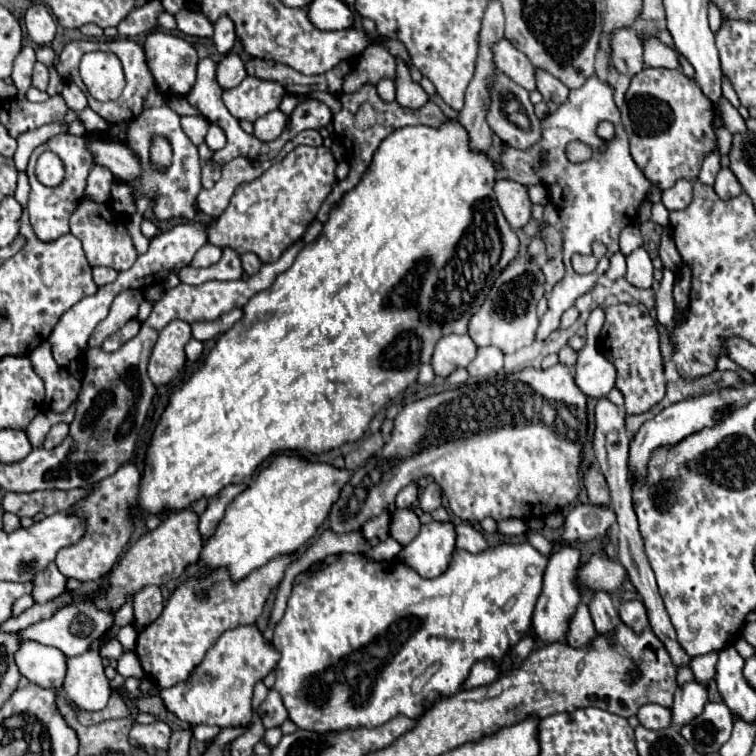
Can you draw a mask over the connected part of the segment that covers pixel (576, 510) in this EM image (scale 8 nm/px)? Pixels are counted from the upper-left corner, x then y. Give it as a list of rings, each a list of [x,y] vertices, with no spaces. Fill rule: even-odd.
[[[577,505],[565,517],[563,539],[567,543],[589,541],[593,537],[605,537],[607,529],[615,523],[615,513],[611,509],[601,509],[595,505]]]

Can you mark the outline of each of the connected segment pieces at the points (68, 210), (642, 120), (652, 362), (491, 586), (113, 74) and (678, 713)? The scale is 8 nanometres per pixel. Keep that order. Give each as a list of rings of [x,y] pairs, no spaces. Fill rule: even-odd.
[[[59,133],[55,137],[51,137],[49,141],[45,141],[43,145],[39,145],[31,159],[29,159],[29,167],[27,167],[27,175],[29,175],[29,183],[31,183],[31,193],[29,193],[29,203],[27,203],[27,211],[29,211],[29,221],[31,221],[31,227],[35,231],[35,235],[41,239],[41,241],[55,241],[59,239],[61,235],[67,235],[69,233],[69,217],[71,213],[75,211],[75,205],[81,201],[83,197],[83,191],[85,191],[85,185],[87,185],[87,175],[89,175],[89,169],[95,165],[91,153],[87,153],[85,149],[85,141],[89,139],[89,135],[85,137],[73,137],[69,133]],[[45,151],[53,151],[57,157],[61,157],[63,165],[65,165],[65,177],[63,177],[63,183],[61,187],[47,187],[43,185],[37,175],[35,175],[35,163],[39,159],[41,153]]]
[[[643,67],[631,79],[621,117],[635,163],[661,191],[669,189],[677,179],[695,181],[703,157],[715,147],[711,103],[703,97],[695,81],[685,77],[679,69]]]
[[[617,303],[605,309],[607,319],[599,335],[599,351],[615,365],[617,383],[615,387],[625,397],[625,413],[641,415],[651,411],[665,397],[665,375],[663,359],[659,353],[659,333],[649,309],[639,303]]]
[[[527,541],[525,543],[503,543],[499,547],[489,547],[483,553],[467,553],[463,549],[457,549],[453,555],[453,561],[445,573],[441,573],[435,579],[425,579],[417,571],[413,571],[409,565],[405,565],[399,559],[393,561],[369,561],[363,555],[355,553],[341,553],[341,555],[329,555],[323,561],[313,563],[309,569],[313,575],[307,575],[305,571],[299,573],[293,581],[293,591],[287,601],[287,611],[283,619],[277,623],[273,631],[273,645],[281,651],[281,659],[277,663],[275,675],[275,689],[281,693],[283,703],[289,711],[289,719],[299,727],[299,729],[311,729],[317,733],[325,733],[331,729],[349,729],[349,727],[379,727],[387,723],[391,717],[403,713],[411,719],[417,719],[427,707],[431,707],[435,701],[455,695],[465,679],[469,677],[469,671],[475,661],[481,661],[485,657],[493,657],[497,661],[503,659],[503,655],[517,645],[517,641],[527,635],[529,625],[531,625],[531,615],[535,601],[541,593],[541,583],[543,583],[543,571],[547,565],[547,557],[541,555],[537,549],[533,549]],[[425,677],[425,681],[419,685],[419,679]]]
[[[87,53],[81,61],[81,79],[95,99],[117,99],[123,91],[123,67],[113,53]]]
[[[689,681],[679,691],[675,691],[675,703],[671,707],[673,711],[673,723],[679,727],[691,721],[691,717],[697,717],[703,711],[703,705],[707,703],[707,685],[699,681]]]

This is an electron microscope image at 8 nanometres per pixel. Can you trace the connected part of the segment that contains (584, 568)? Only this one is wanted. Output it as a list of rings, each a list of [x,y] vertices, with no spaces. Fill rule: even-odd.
[[[593,555],[589,563],[581,565],[577,571],[577,585],[589,591],[617,591],[621,587],[627,571],[605,555]]]

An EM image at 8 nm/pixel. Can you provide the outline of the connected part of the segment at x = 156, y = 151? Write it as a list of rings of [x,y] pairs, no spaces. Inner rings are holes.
[[[161,137],[151,147],[151,159],[155,161],[155,167],[159,167],[159,169],[163,169],[163,167],[167,167],[171,163],[171,147]]]

